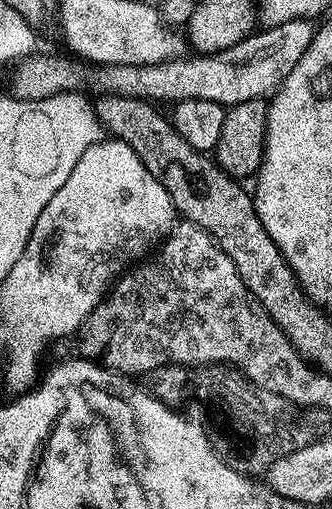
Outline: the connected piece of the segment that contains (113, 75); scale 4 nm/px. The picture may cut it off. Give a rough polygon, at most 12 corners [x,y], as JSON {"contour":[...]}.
{"contour":[[310,19],[160,64],[105,64],[99,92],[224,106],[264,99],[315,37]]}

